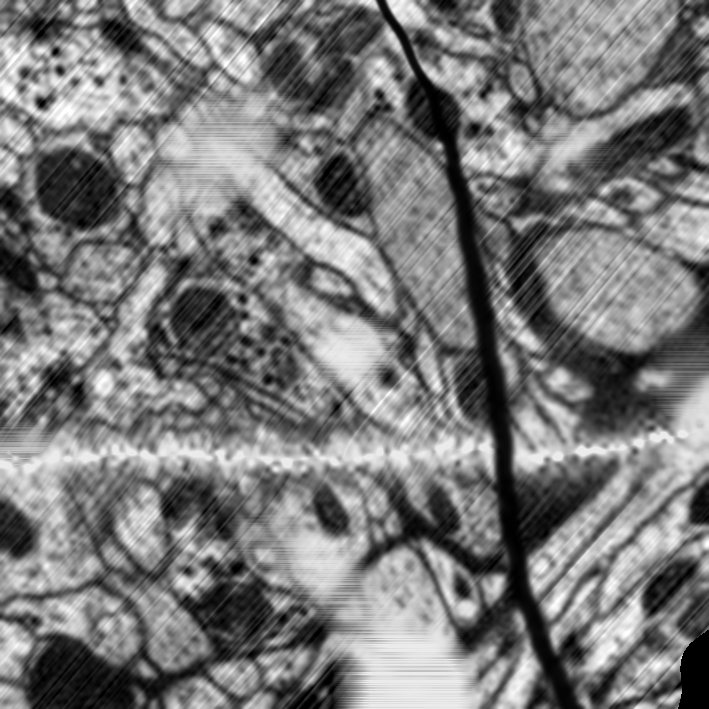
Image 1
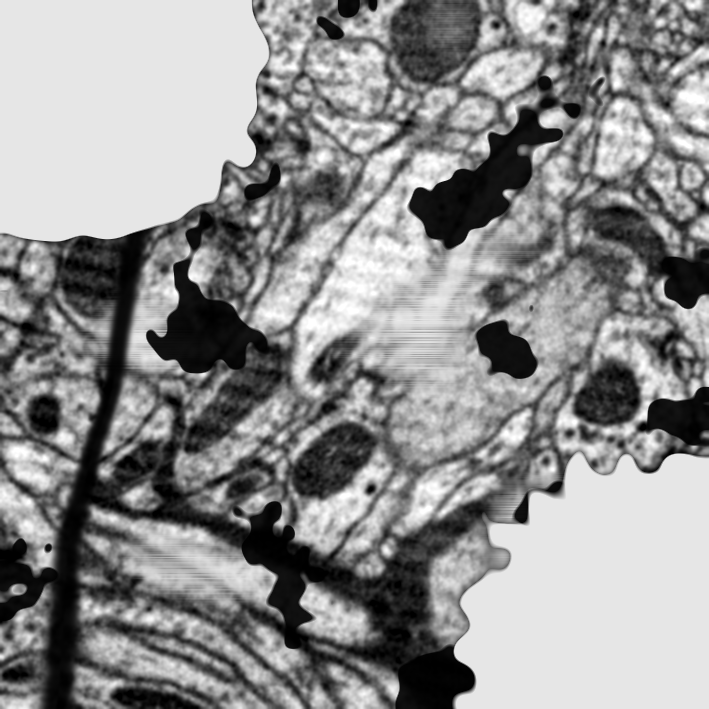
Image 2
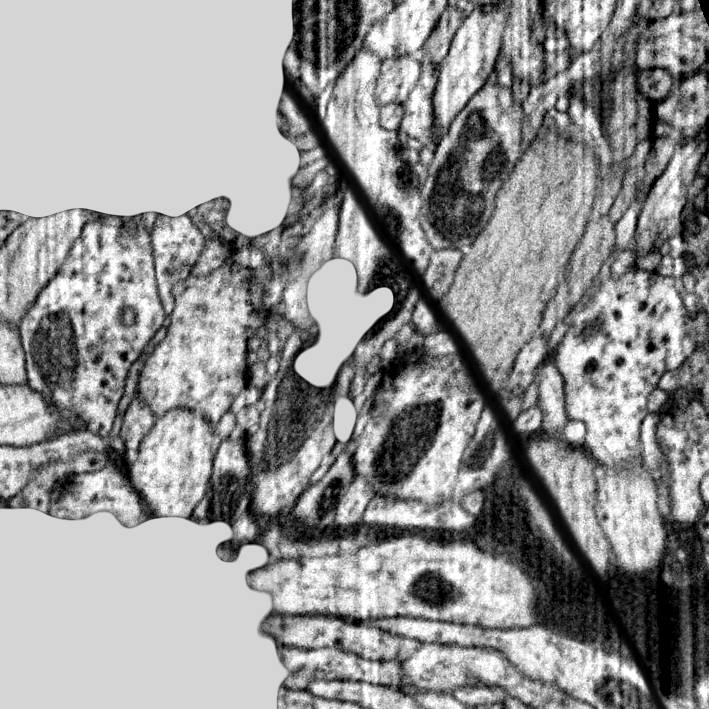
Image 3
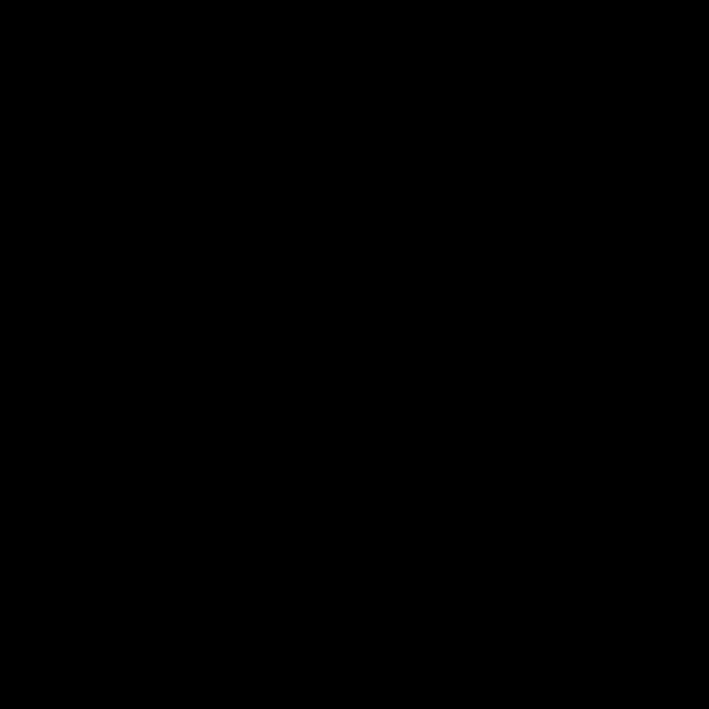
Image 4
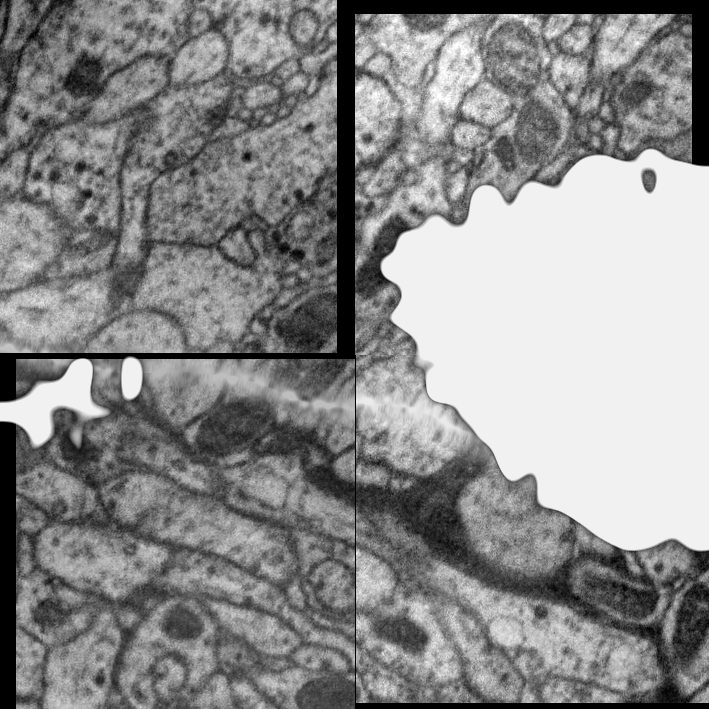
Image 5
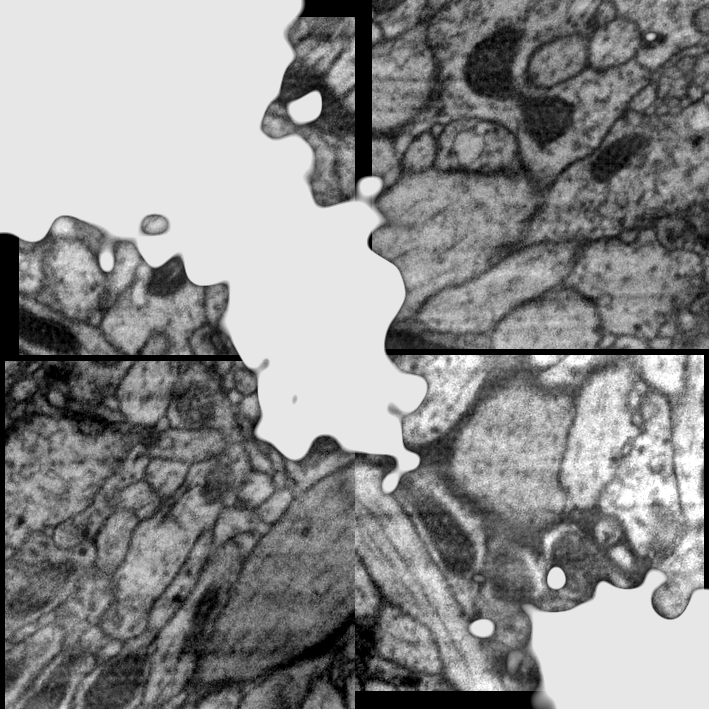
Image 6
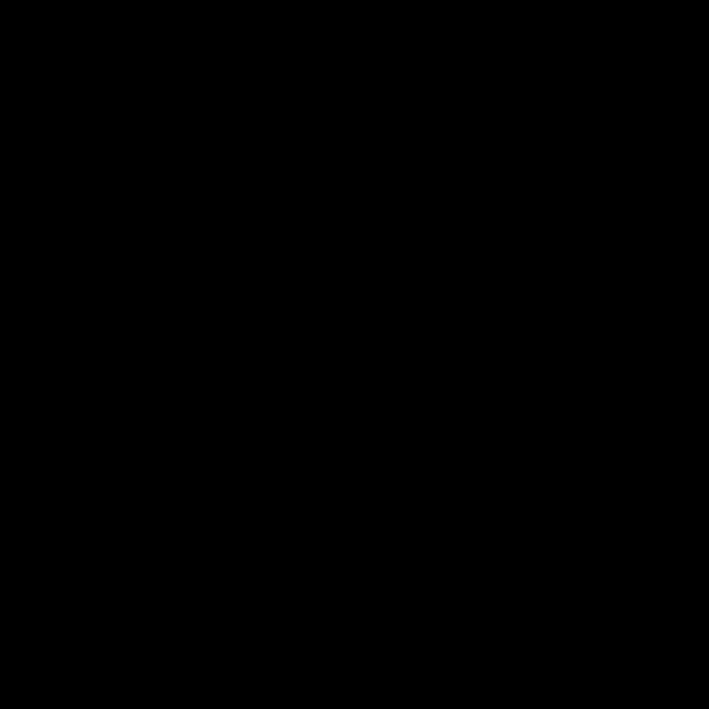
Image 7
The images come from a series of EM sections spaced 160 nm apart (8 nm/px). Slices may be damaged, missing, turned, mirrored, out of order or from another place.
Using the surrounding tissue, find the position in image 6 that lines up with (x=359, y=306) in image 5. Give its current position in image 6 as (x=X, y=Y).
(x=38, y=655)

